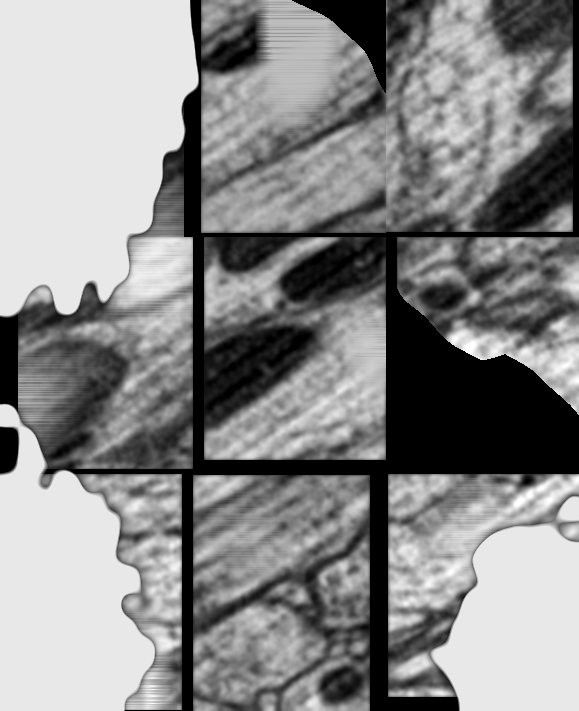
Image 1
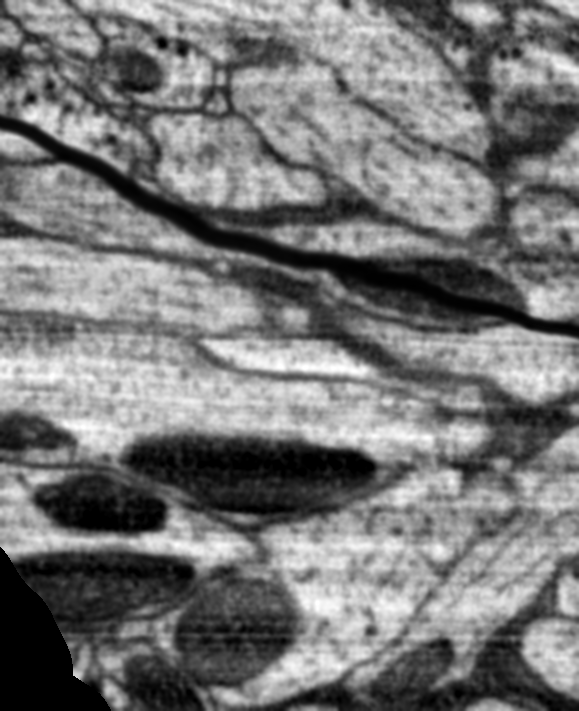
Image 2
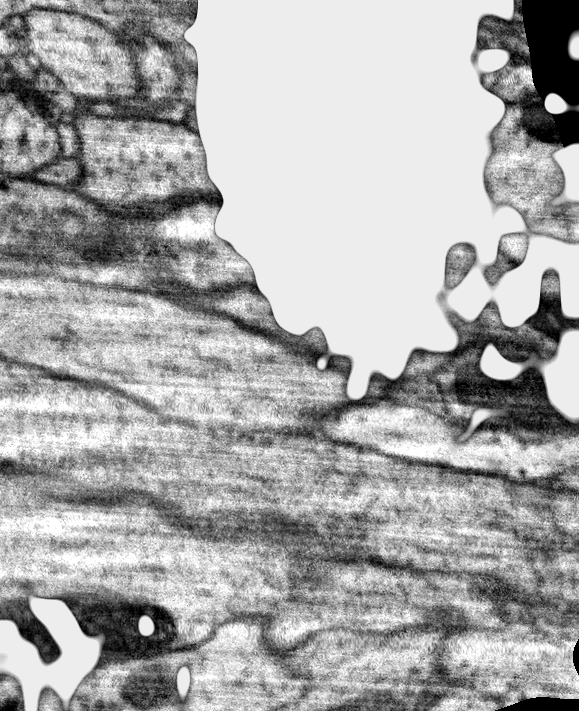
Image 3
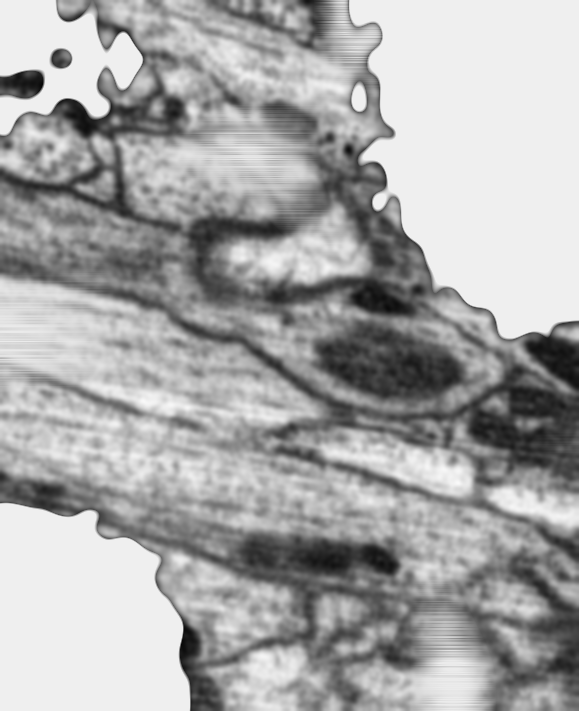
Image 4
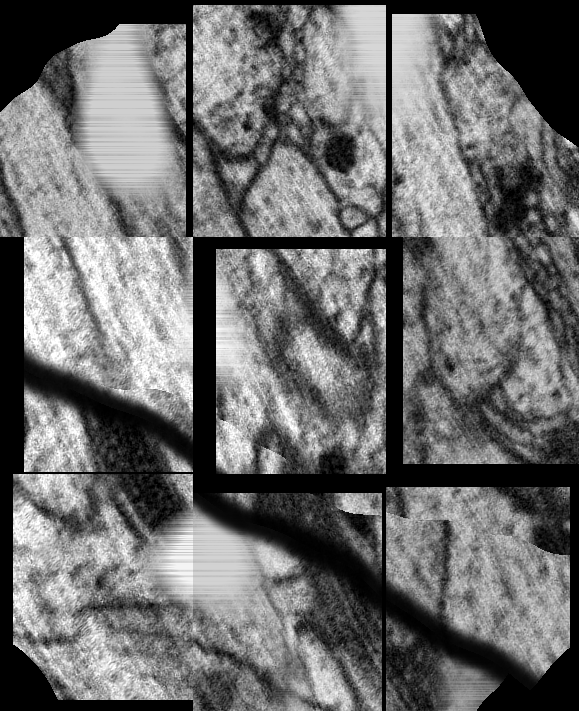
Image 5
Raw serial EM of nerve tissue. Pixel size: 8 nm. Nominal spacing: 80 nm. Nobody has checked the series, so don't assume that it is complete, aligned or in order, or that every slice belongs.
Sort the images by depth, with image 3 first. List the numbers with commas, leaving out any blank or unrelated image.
3, 4, 5, 1, 2

